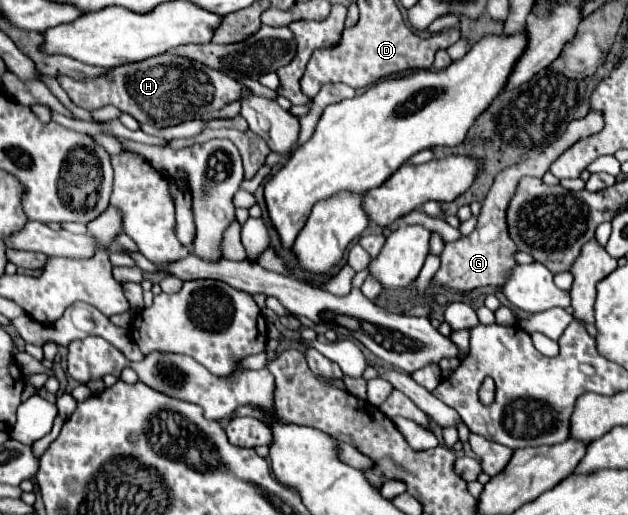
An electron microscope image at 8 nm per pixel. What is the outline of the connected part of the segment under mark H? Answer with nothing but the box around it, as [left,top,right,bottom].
[58,56,242,128]

